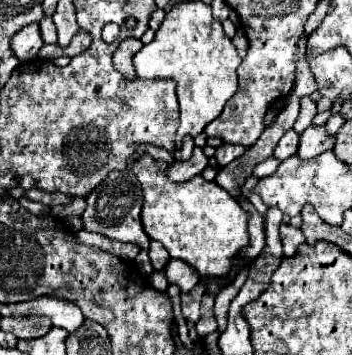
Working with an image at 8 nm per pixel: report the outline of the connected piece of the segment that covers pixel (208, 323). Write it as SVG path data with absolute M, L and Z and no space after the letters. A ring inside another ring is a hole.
M205 293L203 301L201 301L201 317L199 317L197 325L195 325L195 329L197 329L199 337L207 337L211 331L215 331L215 329L217 329L215 315L213 315L213 301L215 301L215 299L213 299L211 295L207 295L207 293Z

